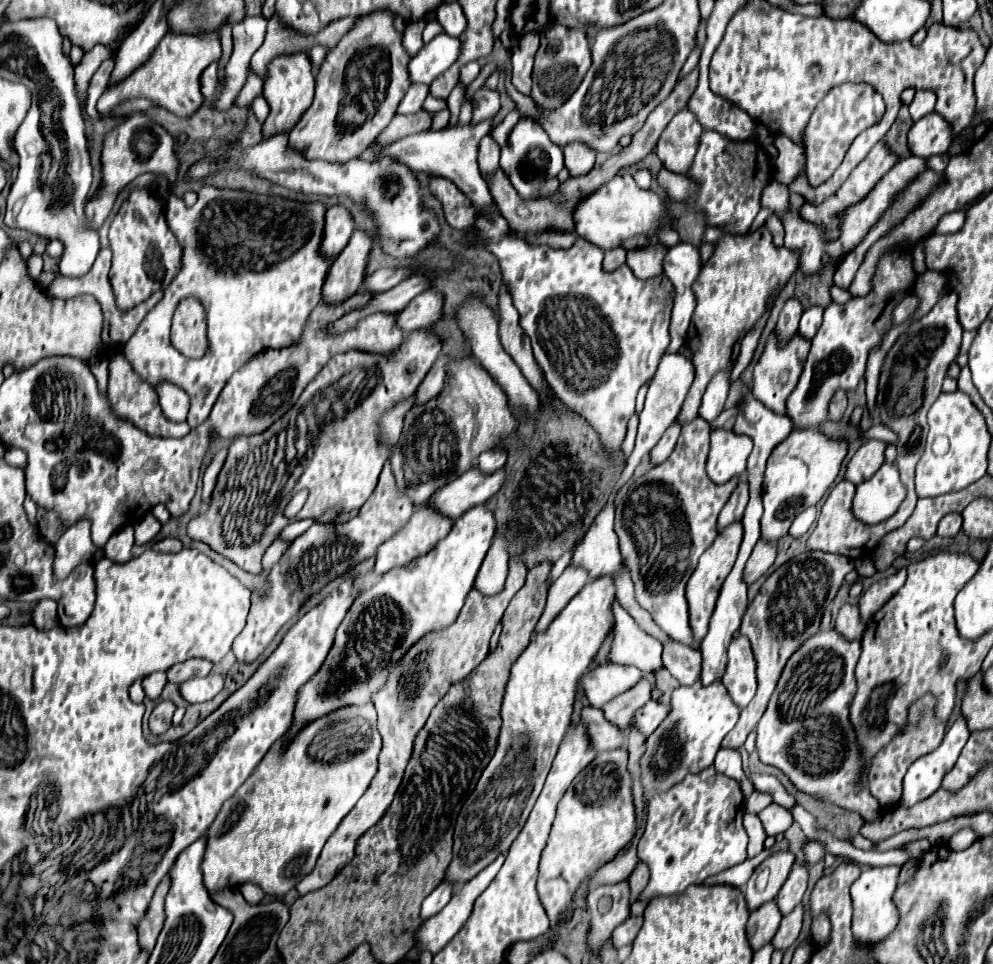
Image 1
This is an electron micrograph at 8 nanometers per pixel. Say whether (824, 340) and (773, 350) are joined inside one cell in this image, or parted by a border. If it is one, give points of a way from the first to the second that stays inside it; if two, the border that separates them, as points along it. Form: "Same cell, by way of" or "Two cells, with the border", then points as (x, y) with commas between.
Two cells, with the border (787, 415), (786, 400), (799, 380), (801, 369), (804, 367), (812, 345), (811, 339)

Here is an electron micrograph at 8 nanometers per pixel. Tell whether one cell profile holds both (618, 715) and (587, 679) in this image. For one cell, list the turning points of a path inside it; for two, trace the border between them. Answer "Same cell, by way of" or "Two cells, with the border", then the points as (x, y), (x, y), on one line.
Two cells, with the border (603, 709), (610, 700), (636, 686), (644, 676)

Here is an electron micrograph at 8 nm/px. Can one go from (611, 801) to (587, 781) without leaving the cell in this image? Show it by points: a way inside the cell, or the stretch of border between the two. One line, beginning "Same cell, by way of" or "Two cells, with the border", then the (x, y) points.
Same cell, by way of (596, 796)

